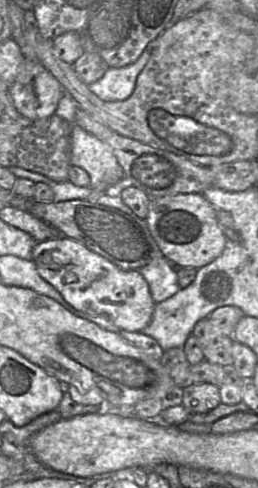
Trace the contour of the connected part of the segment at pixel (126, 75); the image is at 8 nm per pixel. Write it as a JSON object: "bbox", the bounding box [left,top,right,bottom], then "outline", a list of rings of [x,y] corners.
{"bbox":[89,43,151,101],"outline":[[[149,43],[134,63],[120,68],[109,68],[96,82],[89,85],[90,91],[103,101],[128,99],[136,86],[136,80],[151,56]]]}

